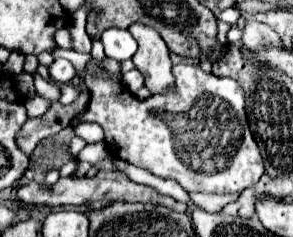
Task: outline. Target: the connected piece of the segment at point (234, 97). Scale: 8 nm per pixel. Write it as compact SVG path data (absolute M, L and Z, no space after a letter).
M57 50L55 58L67 58L79 76L83 76L91 100L87 110L75 122L97 122L105 130L105 144L109 152L129 164L147 168L149 172L177 180L187 192L209 192L209 194L233 194L243 192L245 188L259 182L263 176L263 158L257 142L251 136L247 118L245 118L245 92L233 78L221 78L215 74L203 72L199 66L175 64L173 76L181 76L181 92L167 96L151 96L147 100L137 100L121 84L121 64L115 60L103 60L103 76L87 72L91 54L81 54L75 50Z

